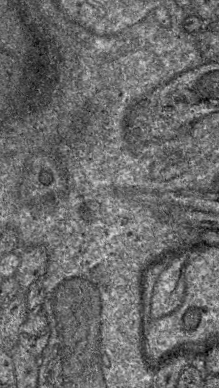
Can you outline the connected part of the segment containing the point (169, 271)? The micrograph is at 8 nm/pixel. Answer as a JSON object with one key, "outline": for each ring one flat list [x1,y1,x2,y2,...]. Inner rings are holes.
{"outline":[[193,252,173,256,171,263,163,270,154,287,150,316,158,319,176,311,185,298,185,269]]}

